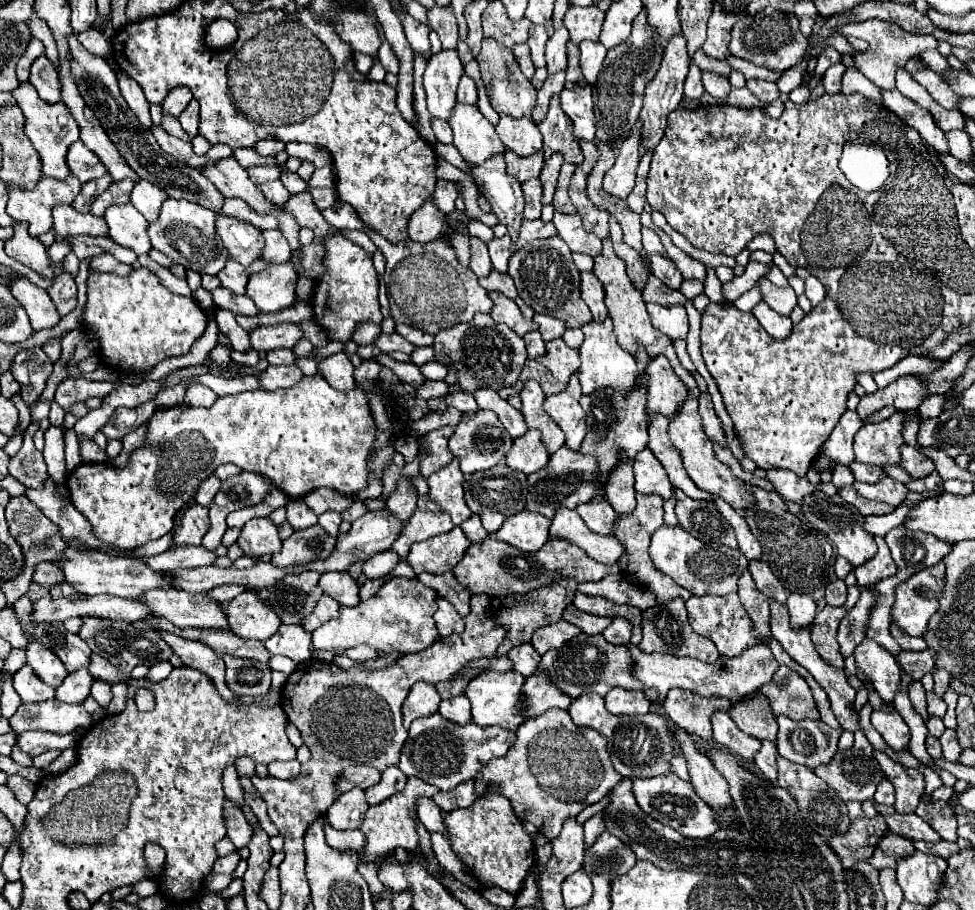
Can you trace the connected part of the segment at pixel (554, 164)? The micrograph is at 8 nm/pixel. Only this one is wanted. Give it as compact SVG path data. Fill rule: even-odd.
M554 153L550 159L546 159L546 163L544 163L544 167L542 167L540 181L542 181L542 187L544 187L544 195L542 195L542 203L544 203L544 205L550 205L552 199L554 199L556 179L558 179L558 173L560 173L560 165L562 165L562 163L564 163L562 153Z

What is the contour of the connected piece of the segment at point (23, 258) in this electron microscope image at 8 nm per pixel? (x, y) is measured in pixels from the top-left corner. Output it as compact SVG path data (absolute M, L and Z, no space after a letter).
M22 223L14 225L14 237L6 241L6 255L34 269L42 277L52 277L52 273L48 271L50 259L46 255L46 247L36 237L30 237L26 225Z

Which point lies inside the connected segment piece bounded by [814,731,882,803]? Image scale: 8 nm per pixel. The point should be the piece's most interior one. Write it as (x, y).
(854, 774)

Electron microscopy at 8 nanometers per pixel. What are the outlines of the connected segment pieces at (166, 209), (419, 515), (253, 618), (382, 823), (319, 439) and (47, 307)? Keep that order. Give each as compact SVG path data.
M166 199L162 203L158 221L148 223L148 237L152 247L164 253L166 257L170 257L174 263L198 273L204 271L204 273L216 275L224 267L228 259L228 251L222 247L222 241L214 233L214 221L216 221L216 215L210 209L204 209L184 199L182 201Z
M418 497L416 513L410 517L410 521L404 525L404 531L394 541L390 551L398 553L400 559L406 559L406 553L410 551L412 543L426 541L428 537L440 535L450 531L454 525L450 521L450 515L440 511L438 505L430 497Z
M252 591L234 597L226 609L228 629L244 639L266 641L280 627L278 615Z
M410 781L406 783L406 789L402 793L396 793L394 797L372 805L364 817L364 823L360 827L360 831L366 835L366 851L364 855L360 855L360 861L376 861L378 857L388 855L388 851L392 851L394 847L404 847L406 851L416 851L418 849L418 831L416 831L416 801L420 797L432 799L434 793L438 793L438 789L426 785L424 781Z
M316 373L312 377L302 377L302 381L290 389L282 389L282 391L244 391L244 393L238 393L238 395L228 395L228 397L218 397L216 403L212 407L186 407L186 405L180 405L177 409L158 409L155 411L150 421L148 421L148 435L146 435L146 445L138 451L132 453L130 457L130 463L126 469L116 469L108 463L84 463L80 465L78 469L74 469L68 477L68 491L70 491L70 501L74 503L74 507L92 523L94 527L94 533L98 539L106 541L106 543L112 543L120 549L136 549L136 547L142 547L146 545L148 541L154 541L154 539L160 539L162 535L166 535L172 527L174 527L174 515L194 497L198 485L208 479L212 473L214 473L214 467L218 465L224 465L224 463L234 463L238 465L242 471L250 471L250 473L258 473L258 475L264 475L268 477L278 489L282 489L282 493L286 497L292 497L292 499L300 499L304 497L306 493L318 489L318 487L328 487L328 489L334 489L342 495L352 495L360 489L366 489L368 487L368 469L366 469L366 457L372 449L376 441L376 423L372 419L372 413L370 413L370 405L368 405L368 393L364 391L364 387L360 383L354 385L354 389L350 391L338 391L334 387L328 385L328 381Z
M26 277L12 279L8 289L12 291L14 299L20 301L20 305L26 309L34 331L50 329L60 321L60 315L56 313L56 307L50 301L48 293L44 289L36 287L34 283L30 283Z

